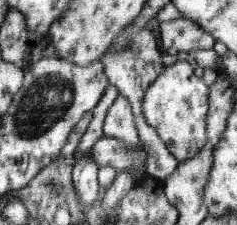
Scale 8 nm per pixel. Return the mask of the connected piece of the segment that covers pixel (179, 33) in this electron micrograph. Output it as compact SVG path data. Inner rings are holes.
M185 17L176 21L158 23L156 29L161 36L161 45L166 50L173 47L179 52L188 53L191 49L211 49L215 42L211 34Z

